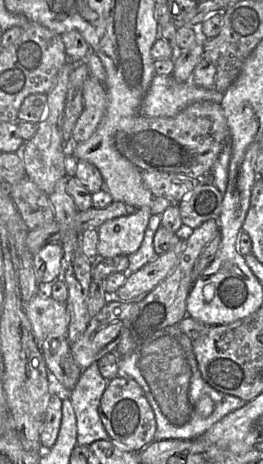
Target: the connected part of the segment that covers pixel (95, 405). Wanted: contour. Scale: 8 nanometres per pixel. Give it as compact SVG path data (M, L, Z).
M97 362L85 369L70 394L77 426L77 444L89 446L96 440L111 439L99 416L101 397L107 387Z

